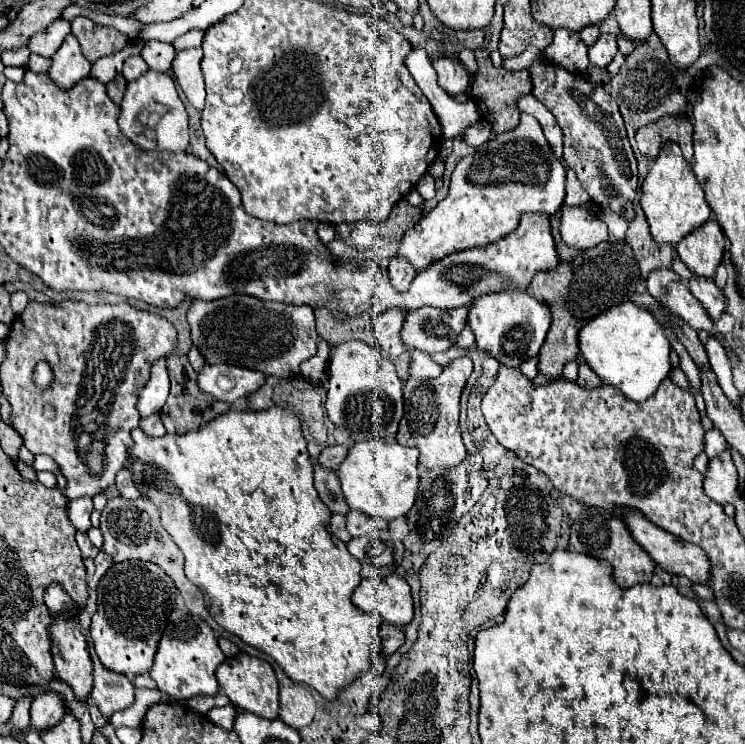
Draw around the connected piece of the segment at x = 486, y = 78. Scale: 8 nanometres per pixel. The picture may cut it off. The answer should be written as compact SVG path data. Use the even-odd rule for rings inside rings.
M476 48L476 62L478 62L478 70L472 76L472 84L470 84L470 92L472 98L480 110L480 116L490 124L494 134L500 132L508 132L514 130L514 126L518 126L520 120L520 110L518 110L518 98L530 94L532 86L530 86L530 76L526 70L516 70L516 72L508 72L502 68L494 68L488 52L484 48Z

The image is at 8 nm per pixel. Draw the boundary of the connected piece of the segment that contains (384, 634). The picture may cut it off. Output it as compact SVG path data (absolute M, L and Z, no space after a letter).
M384 622L380 628L380 638L384 642L384 656L390 656L404 644L404 630Z

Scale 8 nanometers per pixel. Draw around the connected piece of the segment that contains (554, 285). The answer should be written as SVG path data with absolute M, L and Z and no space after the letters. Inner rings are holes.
M606 240L594 248L582 250L572 260L558 262L554 270L536 272L528 290L536 298L548 302L552 308L552 326L540 350L540 364L538 364L540 372L552 378L560 378L564 364L570 360L576 360L576 356L580 354L580 348L578 348L580 328L594 316L602 314L604 310L626 302L632 290L636 290L638 280L640 280L638 262L634 258L630 244L624 240L618 240L618 242Z

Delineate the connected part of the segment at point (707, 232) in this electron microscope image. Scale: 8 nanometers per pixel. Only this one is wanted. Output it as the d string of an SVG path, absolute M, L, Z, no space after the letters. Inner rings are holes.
M708 220L700 228L692 230L676 244L680 260L696 276L712 278L722 262L726 248L726 236L716 220Z

